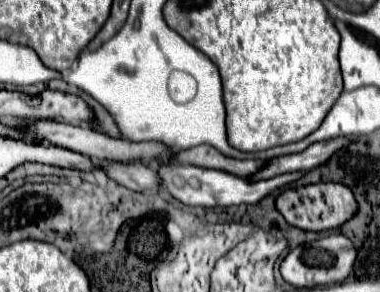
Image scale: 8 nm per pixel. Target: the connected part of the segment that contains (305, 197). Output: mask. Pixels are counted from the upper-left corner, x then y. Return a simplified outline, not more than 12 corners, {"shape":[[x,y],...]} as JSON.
{"shape":[[341,183],[287,189],[275,207],[305,231],[335,229],[357,211]]}

